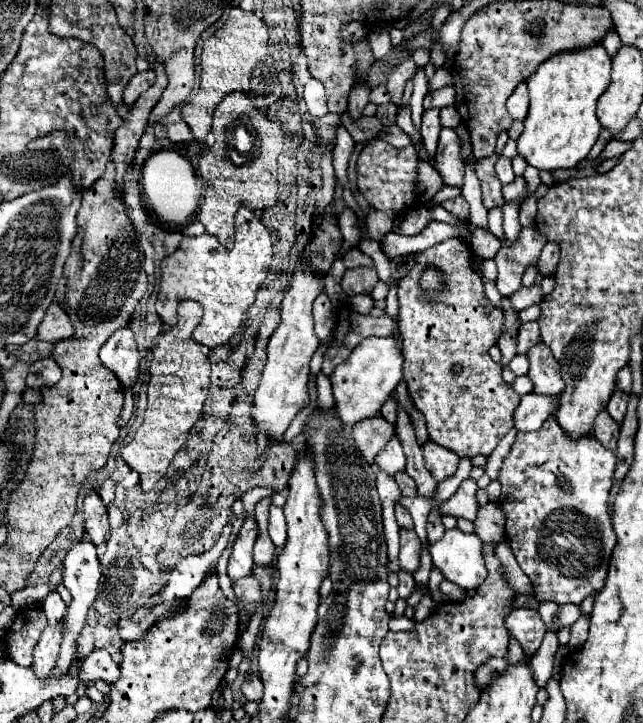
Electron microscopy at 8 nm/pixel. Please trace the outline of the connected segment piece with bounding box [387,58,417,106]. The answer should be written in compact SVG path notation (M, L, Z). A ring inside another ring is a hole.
M411 58L403 60L401 64L397 64L397 66L391 70L391 74L389 74L389 78L387 78L387 90L389 90L391 102L393 102L395 106L401 104L405 82L407 82L407 78L413 76L415 70L417 70L417 64L415 64Z

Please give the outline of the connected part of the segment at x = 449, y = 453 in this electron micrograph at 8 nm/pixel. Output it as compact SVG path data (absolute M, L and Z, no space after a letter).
M427 440L425 444L421 444L421 450L425 452L425 468L431 472L431 476L437 482L451 478L457 472L459 456L453 450L439 446L433 440Z

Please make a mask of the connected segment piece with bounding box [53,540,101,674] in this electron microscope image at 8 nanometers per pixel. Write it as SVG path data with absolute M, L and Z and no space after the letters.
M79 540L65 556L65 562L63 562L63 578L61 578L61 584L71 592L73 596L73 602L69 606L69 612L65 616L65 622L67 622L67 634L63 636L63 644L61 644L61 652L59 652L59 660L57 660L57 668L53 670L53 674L63 674L71 660L73 660L73 654L75 654L75 642L79 638L79 630L85 622L85 614L89 610L89 606L95 602L95 596L97 596L97 586L99 586L99 578L101 578L101 564L99 564L99 558L95 554L95 544L89 542L89 540Z

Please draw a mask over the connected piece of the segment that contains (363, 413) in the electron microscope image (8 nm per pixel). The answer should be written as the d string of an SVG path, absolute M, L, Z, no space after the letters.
M369 336L361 344L355 346L351 356L335 368L335 374L331 374L333 384L333 396L335 396L335 408L339 410L339 418L345 424L355 424L363 418L371 418L379 414L383 402L393 394L395 386L403 380L401 376L403 366L403 352L397 346L397 338L385 336Z

